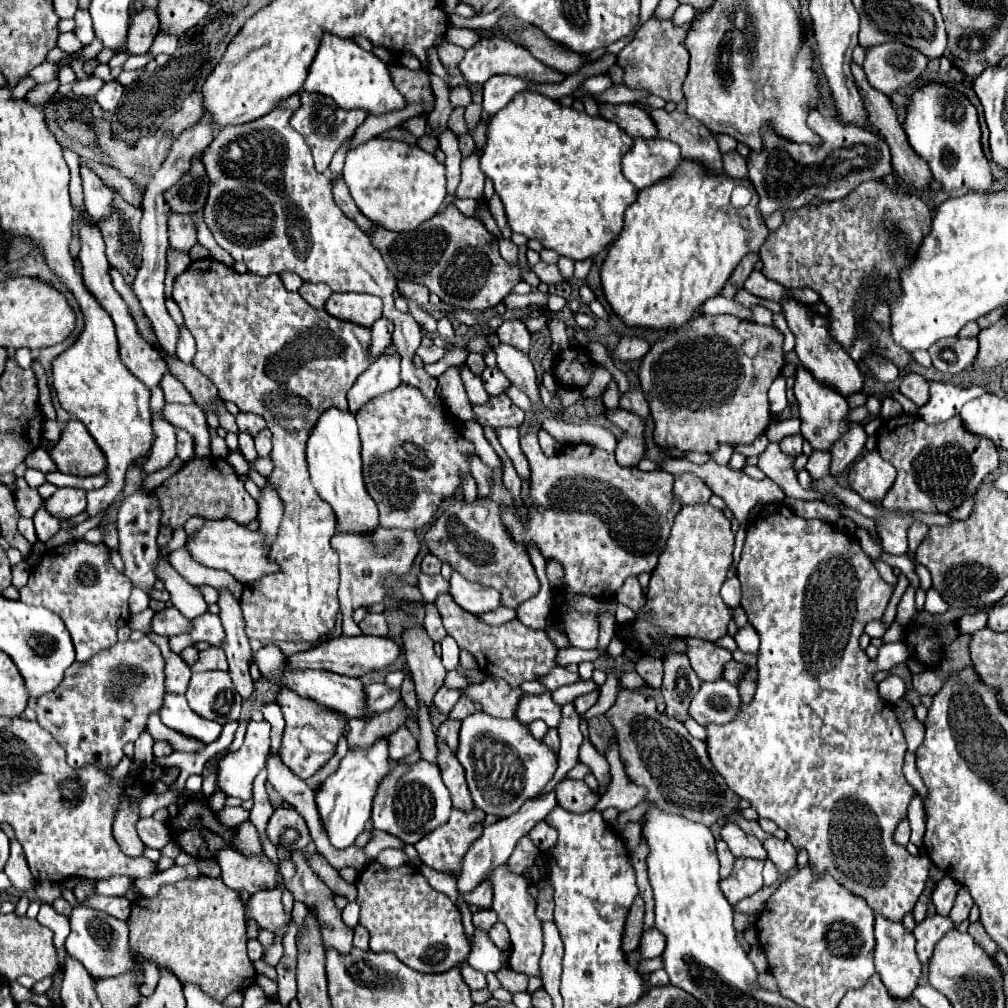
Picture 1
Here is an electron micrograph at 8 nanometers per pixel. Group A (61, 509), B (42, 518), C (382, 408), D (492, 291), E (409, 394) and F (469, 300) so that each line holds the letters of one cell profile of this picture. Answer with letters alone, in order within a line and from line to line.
A
B
C E
D F

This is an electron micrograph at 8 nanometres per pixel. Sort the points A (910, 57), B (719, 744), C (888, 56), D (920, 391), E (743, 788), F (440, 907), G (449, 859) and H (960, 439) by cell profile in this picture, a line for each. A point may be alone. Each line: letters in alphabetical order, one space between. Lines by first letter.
A C
B E
D
F
G
H

